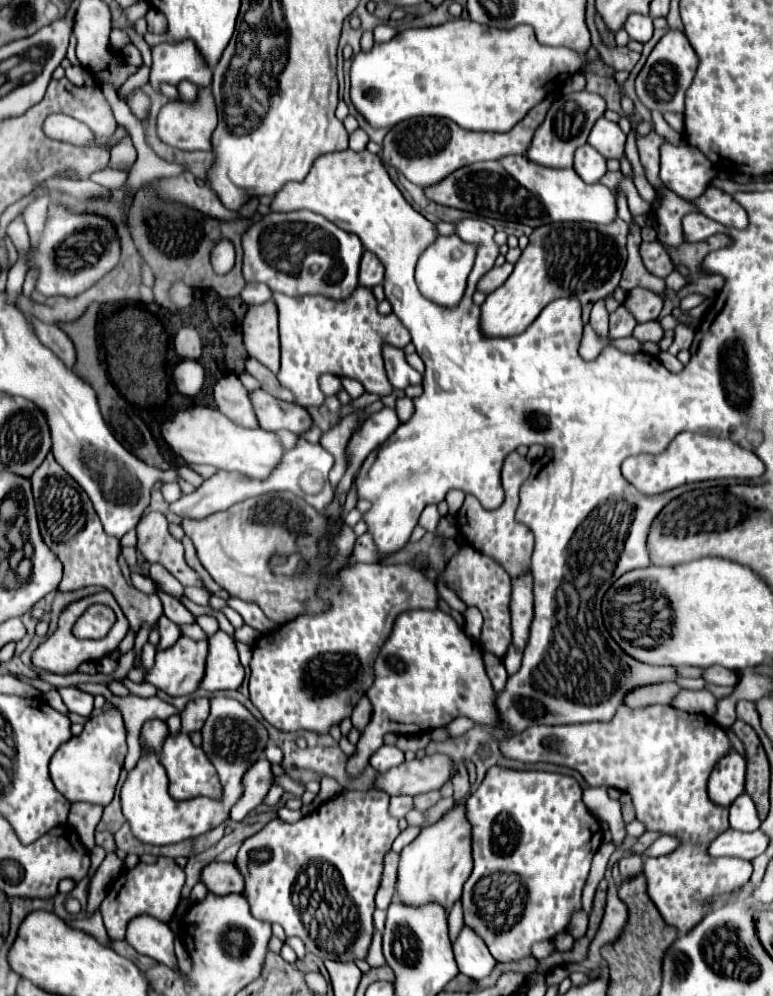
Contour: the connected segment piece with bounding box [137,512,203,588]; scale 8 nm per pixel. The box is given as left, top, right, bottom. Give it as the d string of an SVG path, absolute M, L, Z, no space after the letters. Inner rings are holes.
M151 512L141 518L137 526L137 548L151 562L161 562L184 587L199 587L203 583L183 558L183 544L169 534L169 526L163 514Z

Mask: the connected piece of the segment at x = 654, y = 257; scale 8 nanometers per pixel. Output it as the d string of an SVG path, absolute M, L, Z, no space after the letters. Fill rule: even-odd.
M657 240L655 242L643 242L641 244L641 258L643 258L645 268L651 274L659 276L659 278L667 278L675 270L675 264L673 264L669 252Z

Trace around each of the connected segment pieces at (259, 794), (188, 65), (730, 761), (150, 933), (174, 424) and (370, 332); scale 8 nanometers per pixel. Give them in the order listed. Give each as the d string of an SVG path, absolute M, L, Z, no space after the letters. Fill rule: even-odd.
M259 758L243 776L243 794L231 808L231 820L241 822L253 808L257 808L273 782L271 764L265 758Z
M181 42L179 46L157 44L151 48L153 66L149 84L155 92L161 92L161 84L179 84L181 80L191 80L193 84L205 88L211 84L211 70L203 66L203 58L195 54L191 42Z
M731 752L717 762L709 776L709 798L717 806L729 808L737 796L745 792L745 760L741 754Z
M145 914L139 918L133 918L127 926L127 938L125 940L139 954L145 954L145 956L157 960L159 964L171 968L183 980L187 978L187 974L181 972L175 950L173 950L175 934L171 932L171 928L165 922L159 922L151 916L145 916Z
M193 406L187 410L179 410L163 428L163 438L189 464L211 464L219 470L239 472L255 480L267 480L275 466L281 462L285 448L275 432L267 432L261 428L243 428L231 422L227 416L219 414L215 408Z
M365 286L355 290L347 302L331 302L319 296L291 298L273 294L279 308L279 334L281 334L281 370L279 382L295 394L299 406L323 406L325 394L319 388L323 374L359 380L367 392L387 396L393 387L385 378L383 346L403 350L409 344L407 328L393 314L383 316L377 310L373 292Z

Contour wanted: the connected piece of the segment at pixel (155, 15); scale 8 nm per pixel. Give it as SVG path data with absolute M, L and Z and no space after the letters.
M149 10L145 20L147 20L147 30L153 32L153 34L161 34L163 26L167 26L167 22L165 22L165 18L159 10Z

